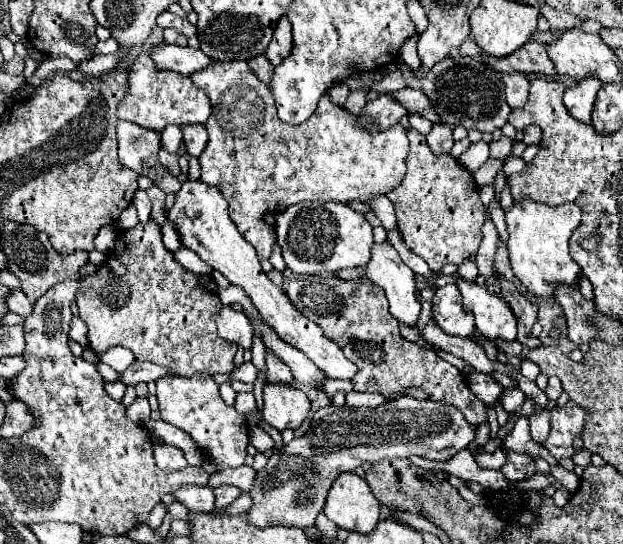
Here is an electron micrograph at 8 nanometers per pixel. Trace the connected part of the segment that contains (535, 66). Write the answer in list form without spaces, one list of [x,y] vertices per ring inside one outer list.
[[[529,40],[525,48],[519,48],[513,52],[513,56],[507,56],[505,60],[497,60],[493,56],[487,56],[487,64],[493,66],[497,72],[509,74],[509,72],[521,72],[521,74],[541,74],[541,76],[555,76],[555,64],[551,62],[547,54],[547,46],[539,44],[535,40]]]

